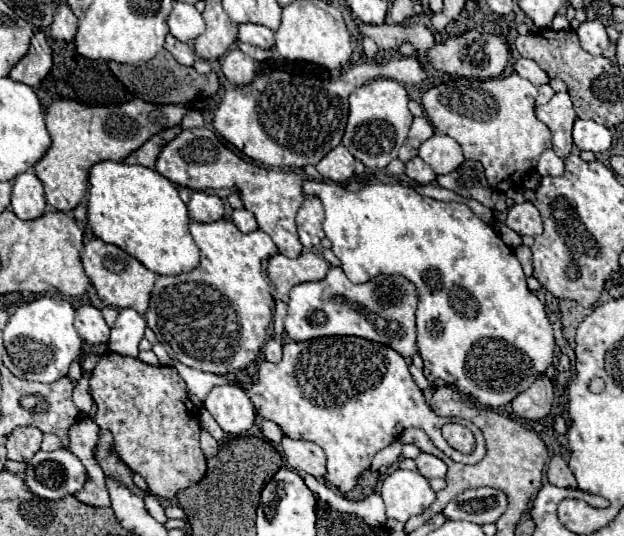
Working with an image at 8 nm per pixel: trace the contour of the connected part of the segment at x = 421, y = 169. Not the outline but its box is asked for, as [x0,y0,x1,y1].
[406,156,436,184]

